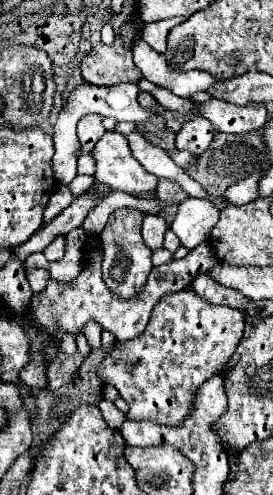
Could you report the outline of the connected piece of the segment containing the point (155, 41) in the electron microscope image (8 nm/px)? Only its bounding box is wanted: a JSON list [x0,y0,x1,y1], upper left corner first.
[142,17,184,51]

